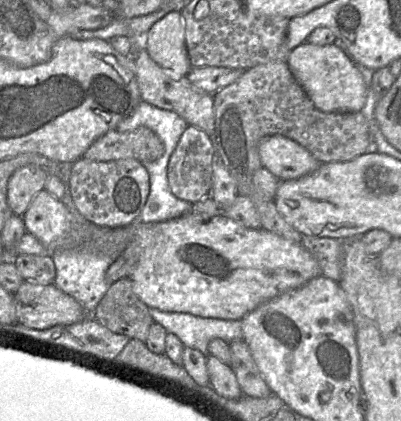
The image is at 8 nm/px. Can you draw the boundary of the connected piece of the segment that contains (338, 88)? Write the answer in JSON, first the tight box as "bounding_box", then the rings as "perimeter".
{"bounding_box":[287,42,368,112],"perimeter":[[[305,42],[289,52],[287,63],[296,81],[320,111],[360,112],[363,109],[368,88],[354,62],[339,47]]]}

